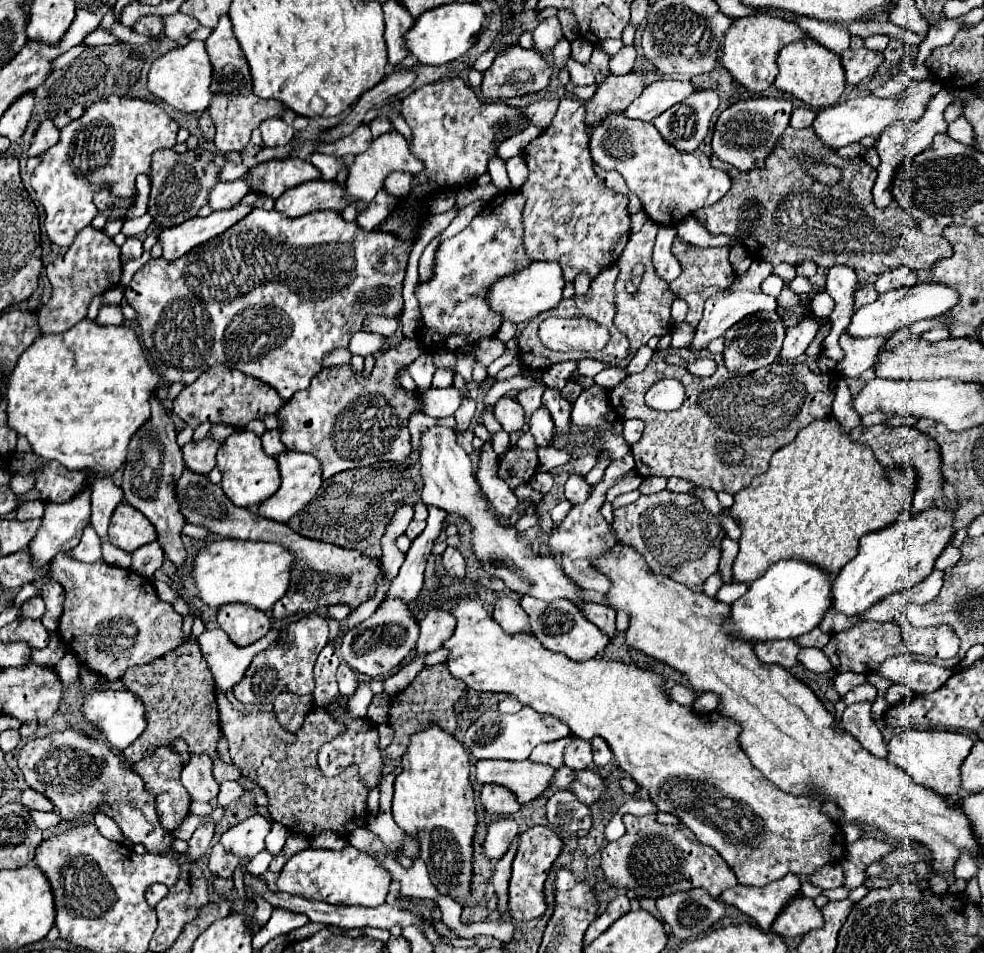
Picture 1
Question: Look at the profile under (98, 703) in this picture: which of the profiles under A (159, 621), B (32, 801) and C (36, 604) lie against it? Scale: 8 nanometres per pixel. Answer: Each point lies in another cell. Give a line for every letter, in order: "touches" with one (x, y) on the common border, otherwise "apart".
A: touches (88, 667)
B: apart
C: apart

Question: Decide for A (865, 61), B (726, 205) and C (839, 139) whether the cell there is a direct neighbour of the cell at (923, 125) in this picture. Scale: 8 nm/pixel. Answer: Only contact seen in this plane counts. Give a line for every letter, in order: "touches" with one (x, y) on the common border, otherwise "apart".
A: apart
B: touches (871, 193)
C: touches (910, 122)

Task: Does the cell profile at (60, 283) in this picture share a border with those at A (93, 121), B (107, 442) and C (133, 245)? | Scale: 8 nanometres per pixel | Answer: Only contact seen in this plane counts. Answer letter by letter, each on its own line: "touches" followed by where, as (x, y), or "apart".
A: touches (78, 233)
B: touches (66, 330)
C: touches (120, 255)

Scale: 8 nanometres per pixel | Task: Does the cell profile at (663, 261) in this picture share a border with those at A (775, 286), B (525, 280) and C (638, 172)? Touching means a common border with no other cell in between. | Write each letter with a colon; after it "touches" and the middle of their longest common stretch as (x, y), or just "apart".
A: apart
B: apart
C: touches (667, 225)

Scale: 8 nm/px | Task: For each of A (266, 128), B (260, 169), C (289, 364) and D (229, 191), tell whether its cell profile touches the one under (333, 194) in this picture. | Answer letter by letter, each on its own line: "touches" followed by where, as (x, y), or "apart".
A: apart
B: touches (297, 185)
C: touches (307, 213)
D: apart

